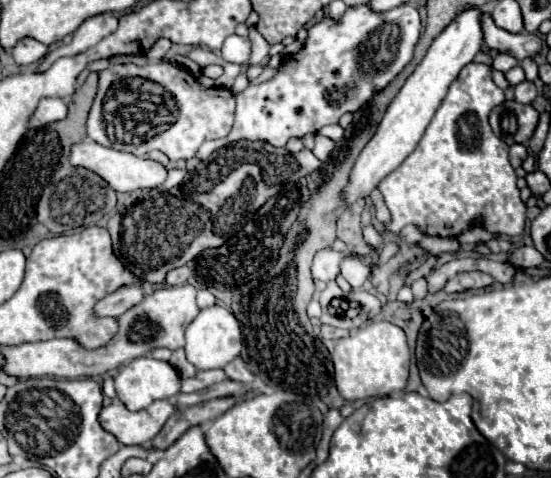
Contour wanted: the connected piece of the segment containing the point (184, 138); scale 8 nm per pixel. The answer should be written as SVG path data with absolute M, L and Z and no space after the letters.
M155 62L155 64L145 64L145 66L135 66L135 64L117 64L117 66L109 66L107 70L99 72L99 92L95 96L95 102L91 106L87 118L87 134L109 148L119 148L117 140L111 140L107 136L107 128L105 128L105 118L103 118L103 100L111 88L111 84L123 80L123 78L145 78L151 80L159 86L163 86L169 94L173 94L173 98L177 100L177 108L179 114L175 118L173 124L169 124L169 128L157 136L153 136L151 140L137 140L135 146L131 144L123 144L121 148L131 148L131 152L137 152L135 148L141 146L141 150L137 154L145 156L151 150L161 150L163 154L169 156L169 160L189 160L195 156L197 148L203 144L203 140L213 140L213 138L223 138L229 134L231 126L233 126L233 112L235 112L235 96L231 90L225 88L201 88L201 84L195 80L195 76L189 70L177 68L171 62Z

